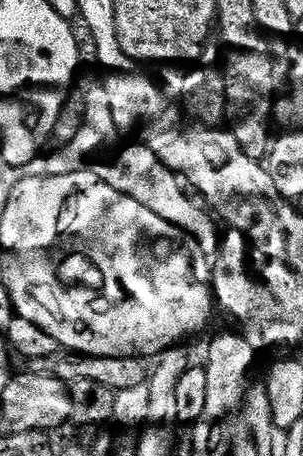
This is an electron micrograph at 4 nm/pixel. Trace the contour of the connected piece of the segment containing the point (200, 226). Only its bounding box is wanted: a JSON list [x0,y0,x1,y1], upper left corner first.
[47,86,221,258]

